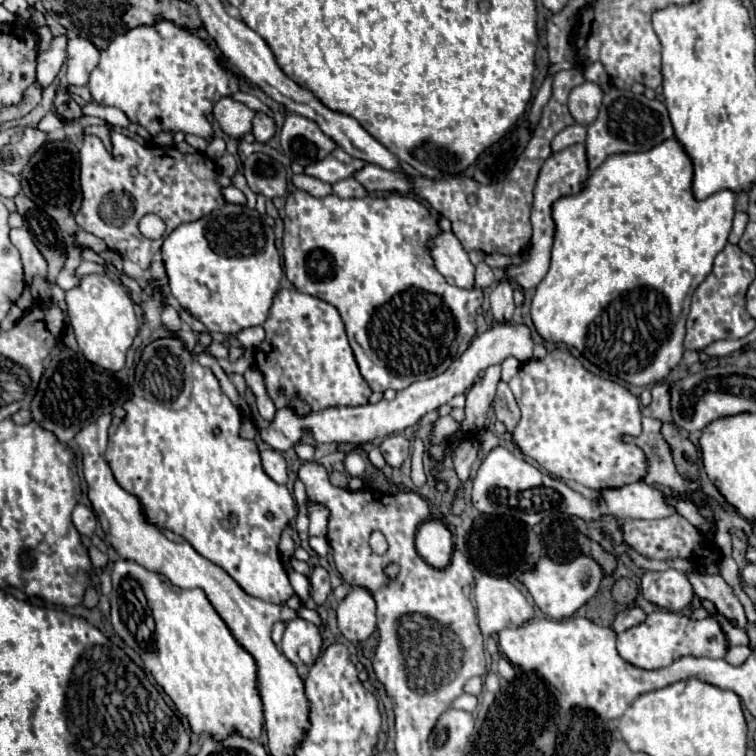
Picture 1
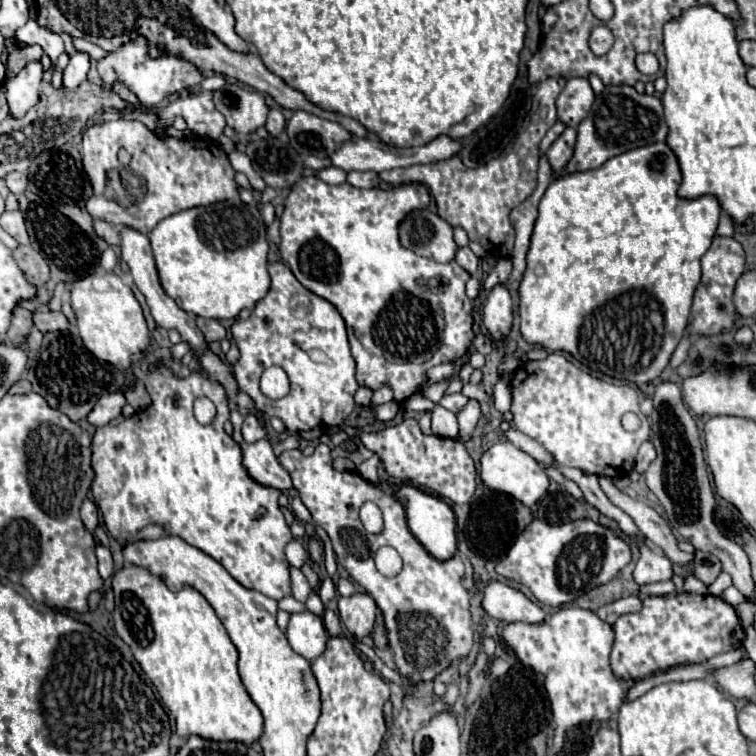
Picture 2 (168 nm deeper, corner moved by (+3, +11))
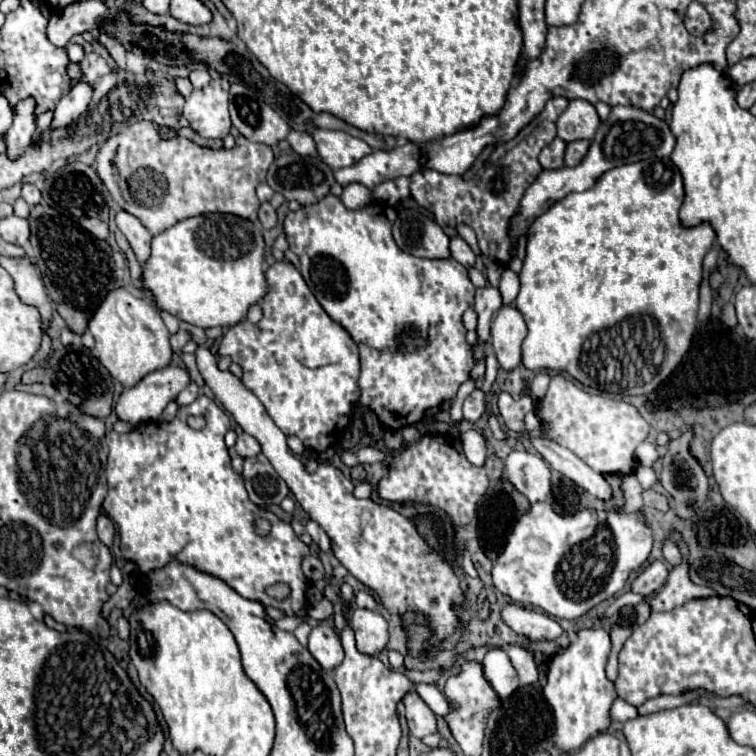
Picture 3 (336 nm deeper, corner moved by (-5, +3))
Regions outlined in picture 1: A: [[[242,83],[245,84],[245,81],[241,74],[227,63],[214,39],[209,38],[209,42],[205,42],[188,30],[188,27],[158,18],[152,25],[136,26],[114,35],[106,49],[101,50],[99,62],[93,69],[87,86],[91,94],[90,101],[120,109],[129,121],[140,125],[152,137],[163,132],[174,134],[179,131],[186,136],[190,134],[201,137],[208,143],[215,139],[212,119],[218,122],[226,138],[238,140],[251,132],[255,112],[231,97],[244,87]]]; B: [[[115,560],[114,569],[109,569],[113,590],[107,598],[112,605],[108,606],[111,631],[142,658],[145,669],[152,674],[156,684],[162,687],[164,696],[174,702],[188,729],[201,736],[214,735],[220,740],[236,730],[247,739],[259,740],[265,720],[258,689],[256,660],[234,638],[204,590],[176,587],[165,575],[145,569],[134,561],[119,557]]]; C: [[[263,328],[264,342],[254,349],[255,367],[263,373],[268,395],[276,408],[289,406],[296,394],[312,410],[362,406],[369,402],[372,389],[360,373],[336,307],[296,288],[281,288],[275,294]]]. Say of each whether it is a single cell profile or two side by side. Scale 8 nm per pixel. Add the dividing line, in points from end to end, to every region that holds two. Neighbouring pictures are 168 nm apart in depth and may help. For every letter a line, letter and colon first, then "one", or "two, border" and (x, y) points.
A: two, border (230, 96), (223, 96), (212, 107), (212, 118)
B: one
C: one

